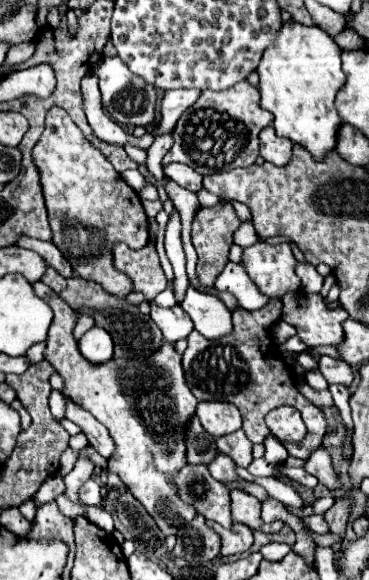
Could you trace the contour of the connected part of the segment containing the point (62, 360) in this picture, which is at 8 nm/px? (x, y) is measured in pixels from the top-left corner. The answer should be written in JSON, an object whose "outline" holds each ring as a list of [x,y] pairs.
{"outline":[[[56,294],[44,300],[54,312],[46,338],[46,360],[64,378],[64,394],[84,406],[108,428],[116,444],[116,456],[108,460],[108,472],[120,476],[132,496],[154,518],[162,534],[178,534],[178,528],[186,526],[196,516],[196,510],[178,498],[172,474],[186,464],[184,424],[198,404],[186,384],[180,354],[176,354],[172,344],[164,342],[156,356],[146,360],[108,360],[104,364],[90,364],[80,354],[72,336],[76,324],[74,310]]]}

